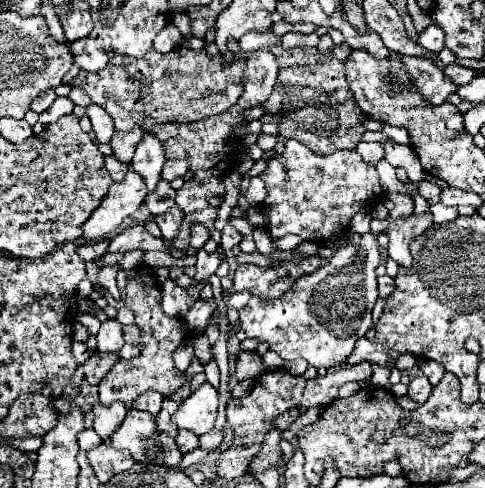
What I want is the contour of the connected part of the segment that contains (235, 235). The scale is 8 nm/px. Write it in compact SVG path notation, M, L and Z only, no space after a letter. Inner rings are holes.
M227 223L225 229L223 229L223 233L221 233L220 245L222 248L225 251L231 250L233 247L237 246L241 240L241 233L239 233L231 223Z

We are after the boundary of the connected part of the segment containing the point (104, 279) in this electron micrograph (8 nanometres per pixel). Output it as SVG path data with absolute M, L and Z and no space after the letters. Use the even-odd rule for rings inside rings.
M107 265L107 267L101 267L101 269L99 269L99 285L107 287L109 291L117 291L117 283L115 283L117 267L119 267L119 265Z

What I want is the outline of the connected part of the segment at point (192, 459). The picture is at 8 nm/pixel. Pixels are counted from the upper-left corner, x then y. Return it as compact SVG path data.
M198 447L197 449L183 456L183 460L179 464L179 467L167 469L173 469L173 471L183 471L192 464L198 463L199 461L207 457L209 453L210 453L209 450Z

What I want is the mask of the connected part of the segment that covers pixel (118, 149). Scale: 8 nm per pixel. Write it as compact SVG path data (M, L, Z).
M133 127L131 131L123 133L123 131L117 131L113 137L111 137L111 147L113 147L113 153L119 161L125 161L125 163L131 163L133 159L133 151L137 147L137 143L143 139L143 129L141 127Z

